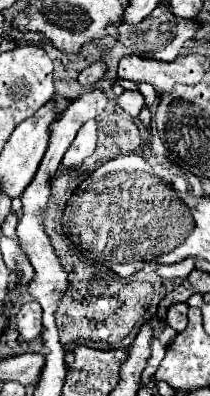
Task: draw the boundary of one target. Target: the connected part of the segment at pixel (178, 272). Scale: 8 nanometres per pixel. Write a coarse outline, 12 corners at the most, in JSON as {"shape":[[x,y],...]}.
{"shape":[[186,258],[178,264],[158,266],[158,276],[186,278],[194,270],[194,260]]}

